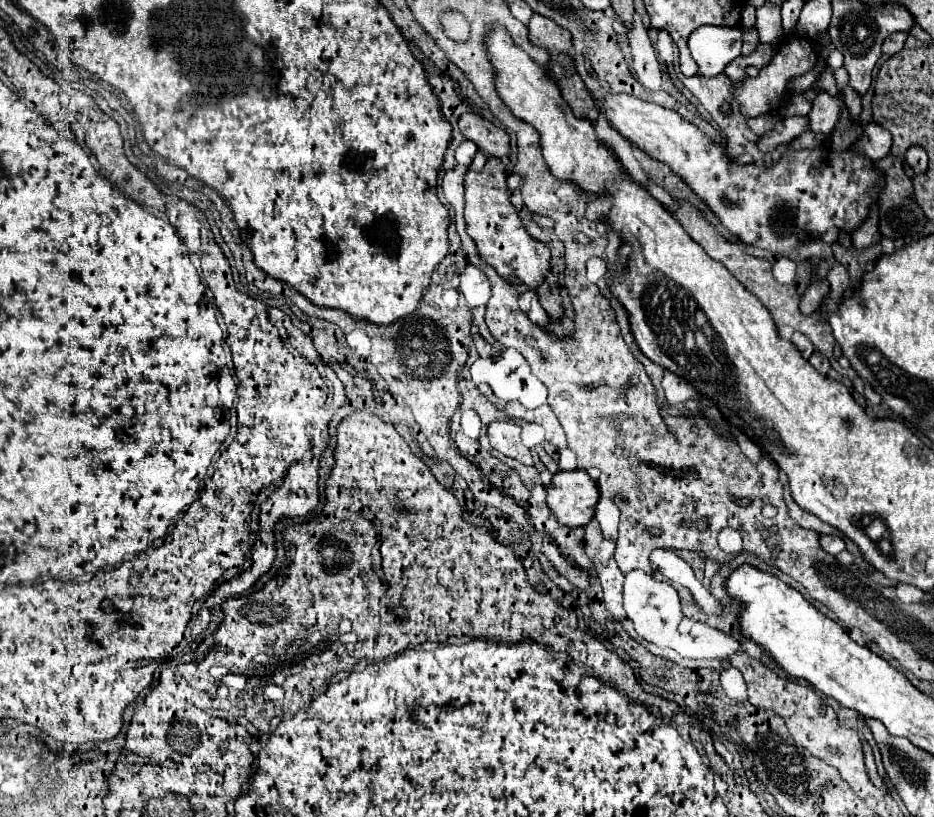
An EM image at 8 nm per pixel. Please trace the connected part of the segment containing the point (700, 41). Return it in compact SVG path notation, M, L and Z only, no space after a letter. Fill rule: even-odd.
M701 25L689 37L689 49L699 65L699 75L715 77L741 55L741 29Z

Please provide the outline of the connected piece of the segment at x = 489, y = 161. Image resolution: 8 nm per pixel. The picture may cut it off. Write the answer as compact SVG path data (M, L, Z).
M477 153L469 171L465 175L465 221L467 235L477 245L479 257L491 265L505 281L527 285L529 291L537 291L551 271L551 253L549 249L527 235L515 207L509 201L507 193L507 167L497 157L487 157Z

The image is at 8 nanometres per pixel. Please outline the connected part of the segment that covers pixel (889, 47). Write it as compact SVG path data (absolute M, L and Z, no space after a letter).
M893 33L889 35L885 41L883 41L883 53L885 55L895 55L903 49L905 45L905 39L907 39L907 33Z

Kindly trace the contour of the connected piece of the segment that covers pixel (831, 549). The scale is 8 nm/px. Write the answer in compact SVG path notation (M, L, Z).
M821 535L819 539L821 547L829 553L829 555L839 555L841 551L845 551L845 541L839 535Z

